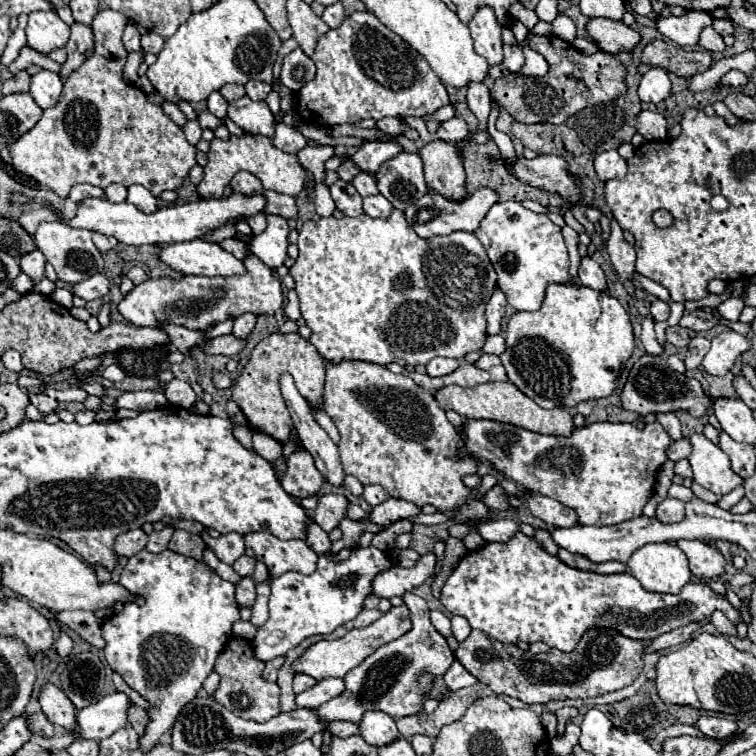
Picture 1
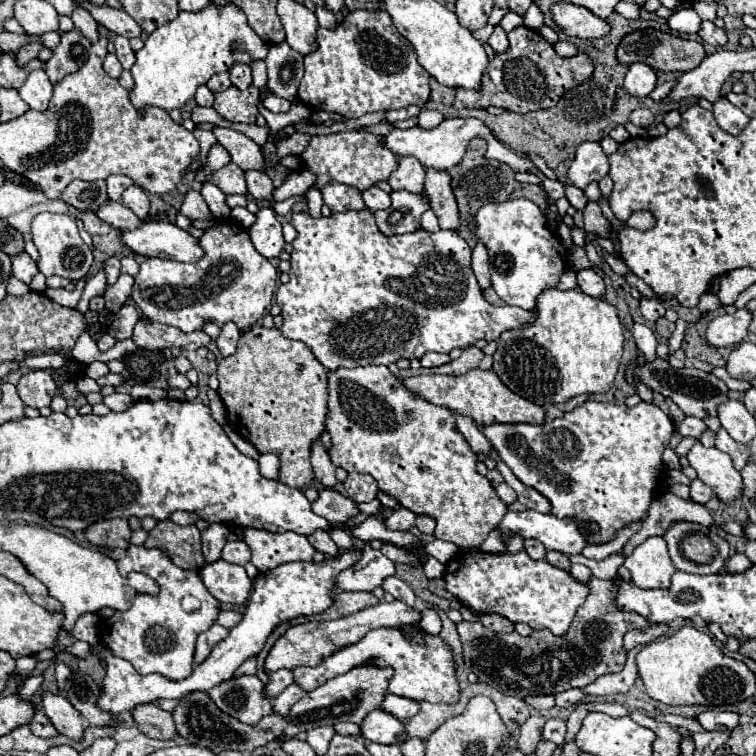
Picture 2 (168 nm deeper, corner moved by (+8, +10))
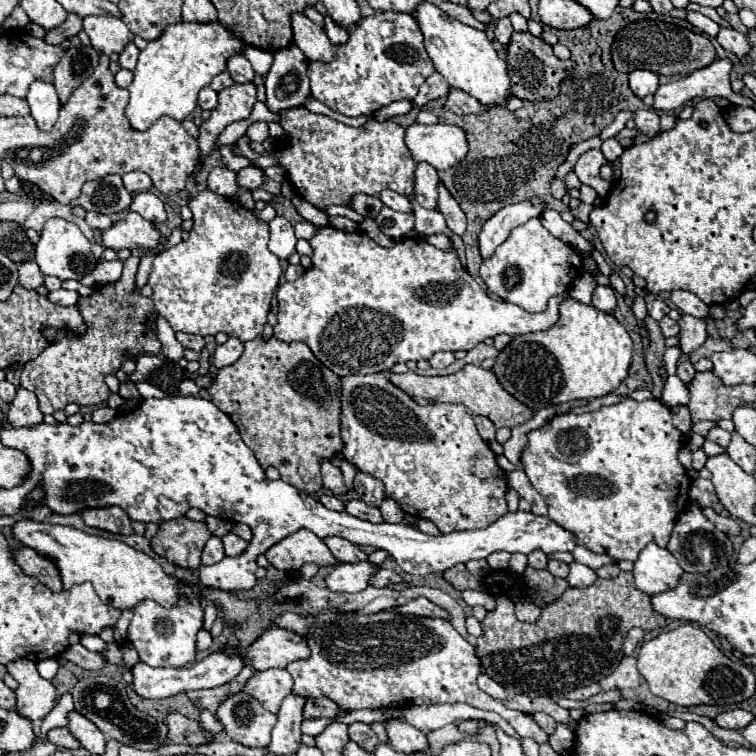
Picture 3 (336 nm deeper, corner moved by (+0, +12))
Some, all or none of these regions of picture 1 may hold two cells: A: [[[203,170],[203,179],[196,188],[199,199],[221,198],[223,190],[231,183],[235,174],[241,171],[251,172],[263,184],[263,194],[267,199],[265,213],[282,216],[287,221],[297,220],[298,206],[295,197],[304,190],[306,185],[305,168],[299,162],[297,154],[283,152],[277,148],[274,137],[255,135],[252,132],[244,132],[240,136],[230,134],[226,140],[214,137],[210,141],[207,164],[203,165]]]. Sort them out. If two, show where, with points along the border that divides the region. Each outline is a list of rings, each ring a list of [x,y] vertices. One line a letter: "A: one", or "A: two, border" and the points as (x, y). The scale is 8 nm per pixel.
A: two, border (264, 189), (272, 189), (294, 197)

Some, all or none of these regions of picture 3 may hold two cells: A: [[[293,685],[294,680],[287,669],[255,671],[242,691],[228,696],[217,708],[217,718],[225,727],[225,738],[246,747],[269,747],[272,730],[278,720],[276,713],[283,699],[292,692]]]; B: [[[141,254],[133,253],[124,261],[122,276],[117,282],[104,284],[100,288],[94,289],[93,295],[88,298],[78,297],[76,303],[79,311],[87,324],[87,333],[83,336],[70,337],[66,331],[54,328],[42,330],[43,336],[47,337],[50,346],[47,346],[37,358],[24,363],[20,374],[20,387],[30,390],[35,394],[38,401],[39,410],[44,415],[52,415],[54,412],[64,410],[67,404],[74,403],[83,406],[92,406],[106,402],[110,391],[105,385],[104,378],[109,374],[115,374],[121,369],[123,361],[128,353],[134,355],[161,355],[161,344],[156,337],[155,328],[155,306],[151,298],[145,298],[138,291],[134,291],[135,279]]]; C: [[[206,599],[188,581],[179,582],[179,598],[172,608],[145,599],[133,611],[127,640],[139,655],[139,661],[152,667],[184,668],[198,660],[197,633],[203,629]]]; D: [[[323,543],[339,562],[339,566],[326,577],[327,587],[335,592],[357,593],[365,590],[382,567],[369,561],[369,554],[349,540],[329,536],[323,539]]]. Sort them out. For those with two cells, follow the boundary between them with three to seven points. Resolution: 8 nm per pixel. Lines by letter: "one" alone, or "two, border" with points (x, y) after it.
A: two, border (242, 691), (249, 692), (264, 707), (275, 713)
B: one
C: one
D: two, border (368, 559), (353, 562), (339, 563)

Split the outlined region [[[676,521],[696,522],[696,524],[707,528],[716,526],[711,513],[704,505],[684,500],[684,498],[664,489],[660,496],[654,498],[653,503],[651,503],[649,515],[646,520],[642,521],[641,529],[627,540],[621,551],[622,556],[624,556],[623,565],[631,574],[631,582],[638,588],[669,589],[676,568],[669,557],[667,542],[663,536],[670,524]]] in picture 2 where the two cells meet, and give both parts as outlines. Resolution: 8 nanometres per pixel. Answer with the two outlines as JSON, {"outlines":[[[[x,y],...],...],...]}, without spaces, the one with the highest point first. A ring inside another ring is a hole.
{"outlines":[[[[664,489],[651,503],[649,515],[646,520],[642,521],[641,529],[635,532],[623,546],[622,556],[628,557],[637,546],[643,544],[651,536],[664,536],[670,524],[676,521],[696,522],[707,528],[716,526],[711,513],[704,505],[684,500]]],[[[651,536],[643,544],[637,546],[633,553],[624,557],[623,565],[631,574],[631,582],[638,588],[644,589],[669,589],[672,576],[676,568],[669,557],[668,546],[663,536]]]]}

